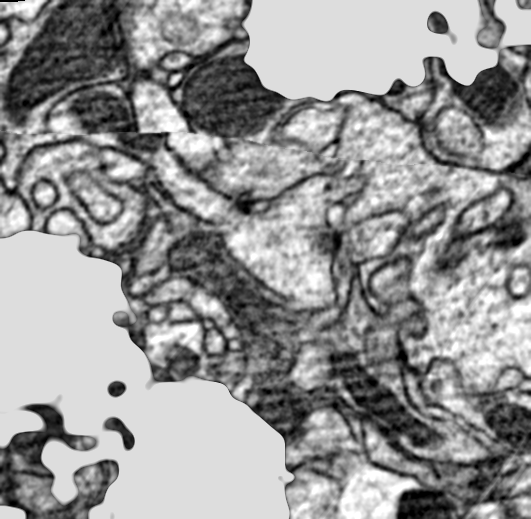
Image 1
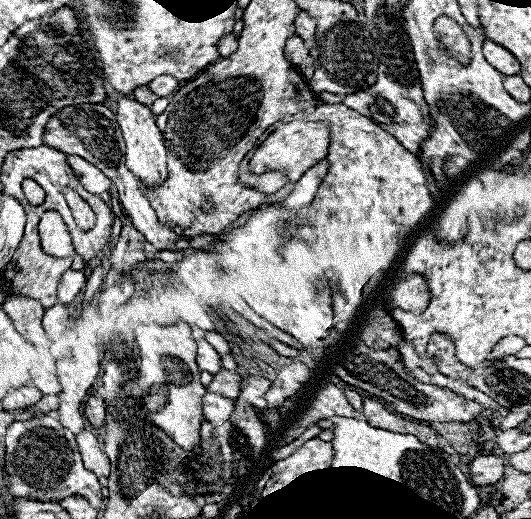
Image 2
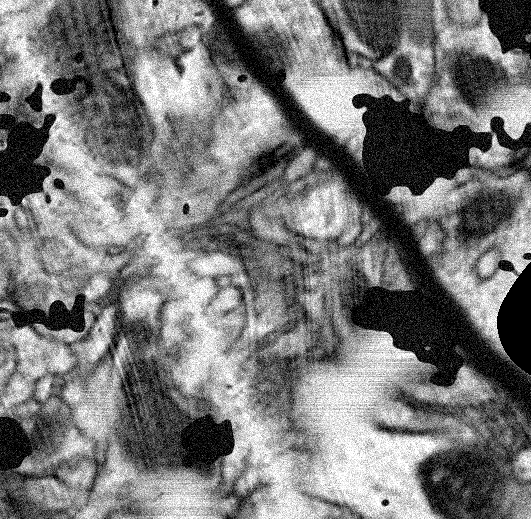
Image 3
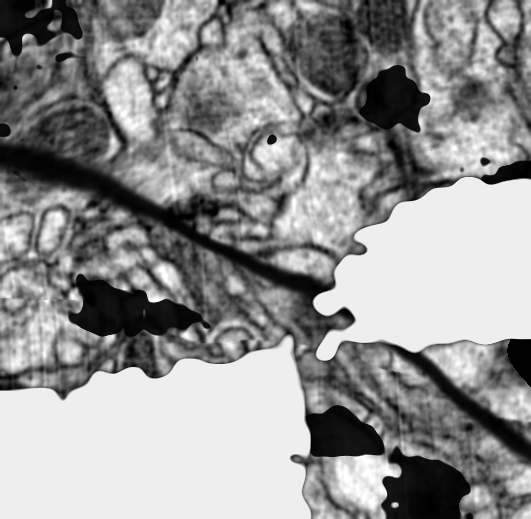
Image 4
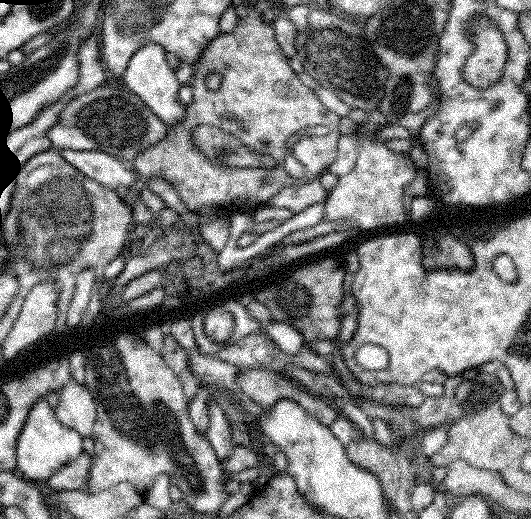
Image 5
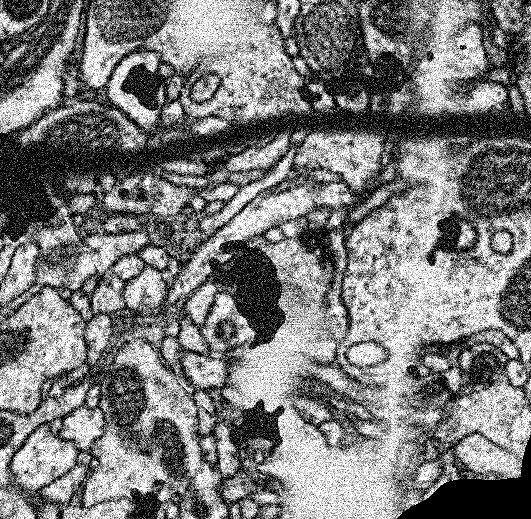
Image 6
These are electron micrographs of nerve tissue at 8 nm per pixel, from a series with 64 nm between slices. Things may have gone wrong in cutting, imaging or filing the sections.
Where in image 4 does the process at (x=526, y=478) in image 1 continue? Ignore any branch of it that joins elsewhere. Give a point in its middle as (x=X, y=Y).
(x=497, y=473)

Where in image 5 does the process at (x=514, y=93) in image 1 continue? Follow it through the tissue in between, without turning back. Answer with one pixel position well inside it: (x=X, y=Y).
(x=474, y=147)

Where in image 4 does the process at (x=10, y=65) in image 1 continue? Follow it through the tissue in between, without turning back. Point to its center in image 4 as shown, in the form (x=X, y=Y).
(x=65, y=74)

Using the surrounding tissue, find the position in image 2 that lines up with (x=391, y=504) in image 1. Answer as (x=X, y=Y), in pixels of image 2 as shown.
(x=394, y=460)

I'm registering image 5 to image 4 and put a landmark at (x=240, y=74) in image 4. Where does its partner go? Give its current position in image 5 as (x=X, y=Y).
(x=262, y=73)

